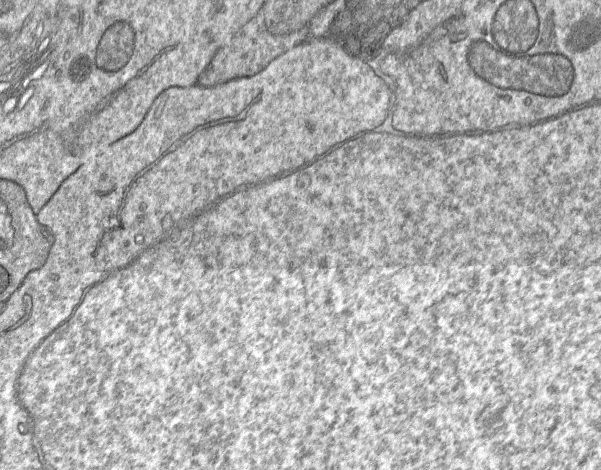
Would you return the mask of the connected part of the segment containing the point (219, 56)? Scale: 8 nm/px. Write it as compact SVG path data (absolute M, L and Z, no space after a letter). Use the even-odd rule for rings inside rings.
M262 8L228 41L213 57L209 66L199 76L196 85L206 87L226 83L238 78L253 76L268 66L274 59L307 41L310 38L308 25L289 34L275 35L268 31Z

